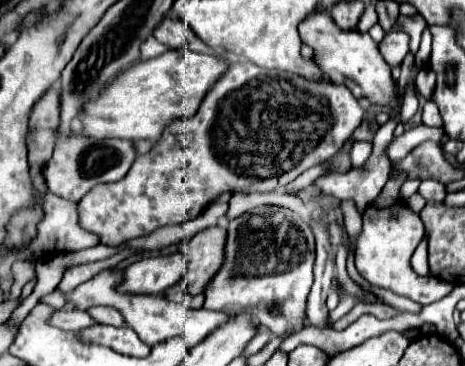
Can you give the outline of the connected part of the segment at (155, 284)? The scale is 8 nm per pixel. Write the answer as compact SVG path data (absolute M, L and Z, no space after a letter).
M183 253L147 257L123 271L119 291L127 293L163 293L185 275L187 259Z

